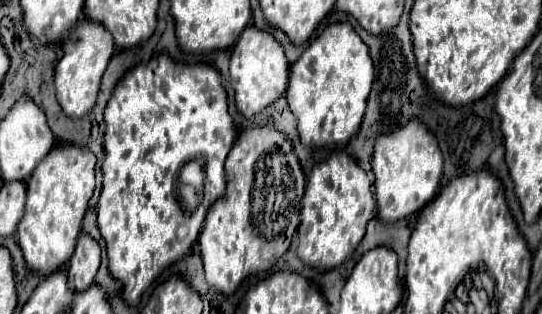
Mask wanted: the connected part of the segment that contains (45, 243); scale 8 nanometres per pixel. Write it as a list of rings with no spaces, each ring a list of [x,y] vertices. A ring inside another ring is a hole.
[[[56,144],[48,152],[48,160],[26,180],[26,208],[16,238],[28,268],[50,274],[70,260],[88,200],[94,194],[94,168],[96,156],[90,150],[76,144]]]

